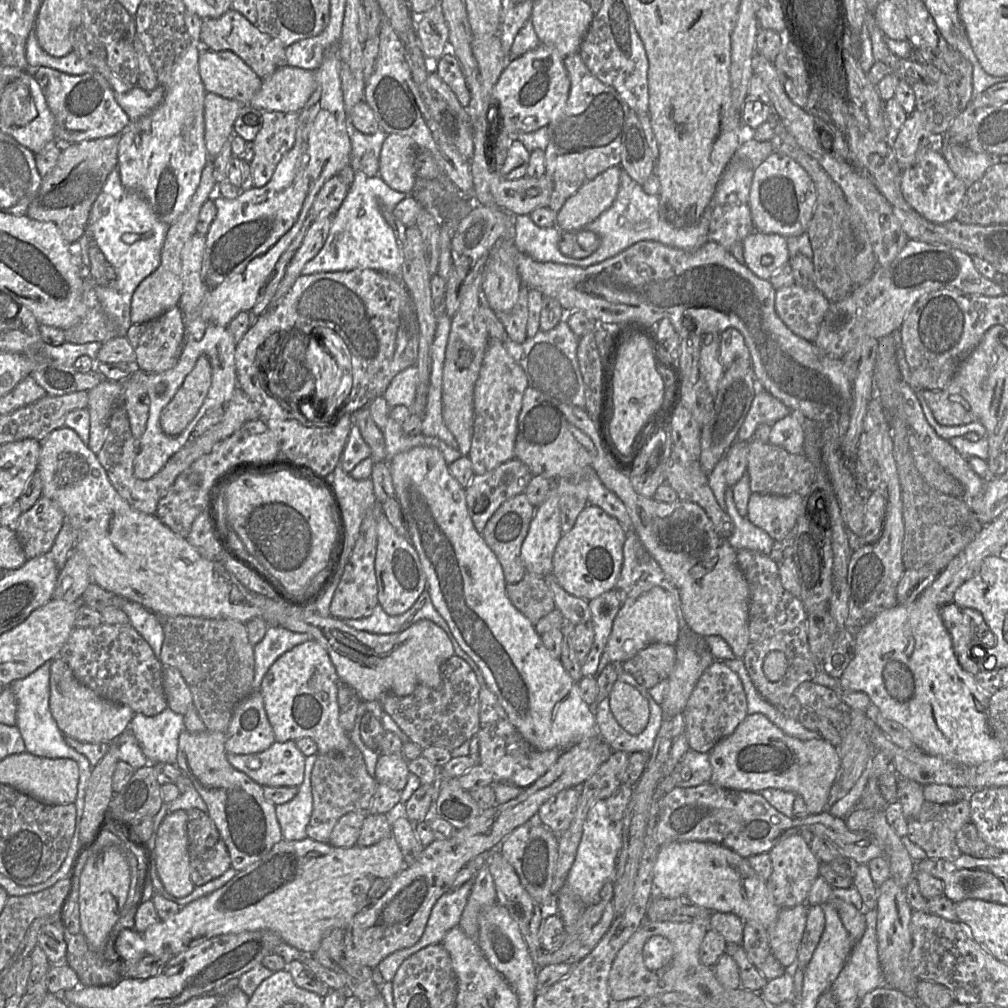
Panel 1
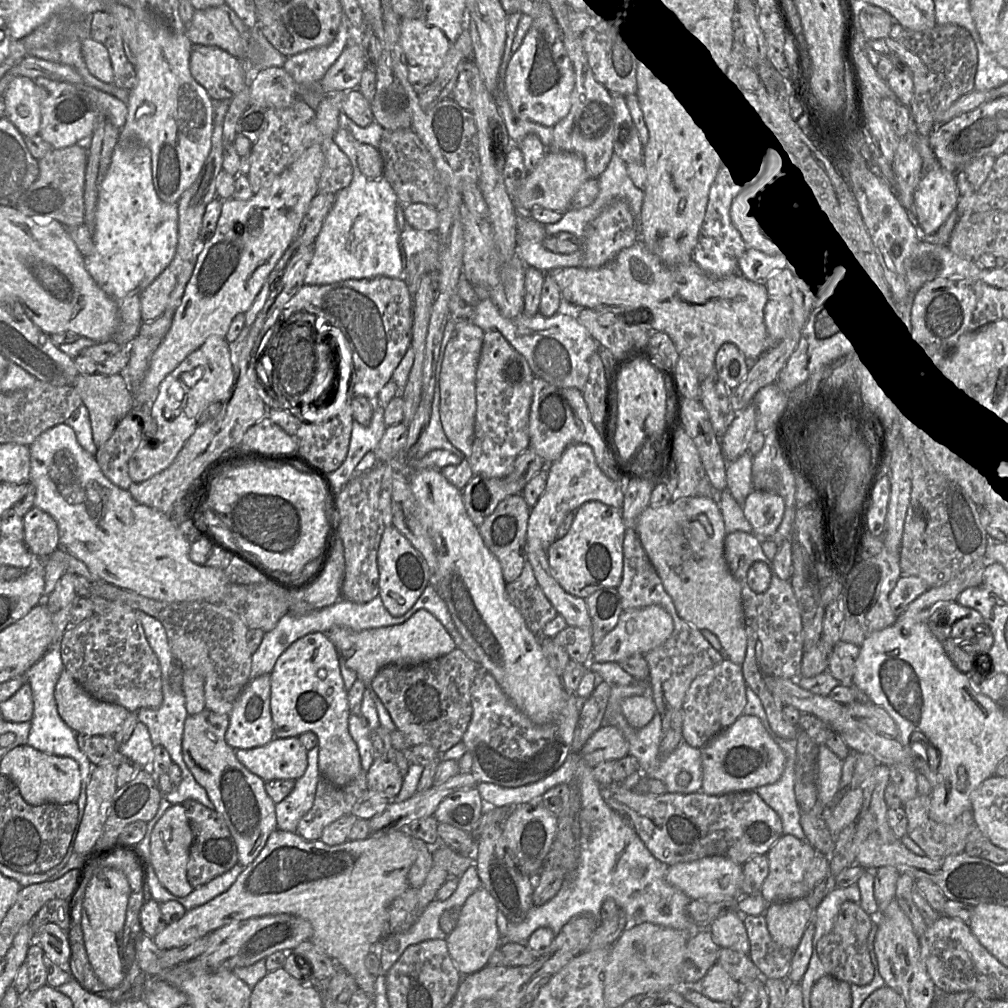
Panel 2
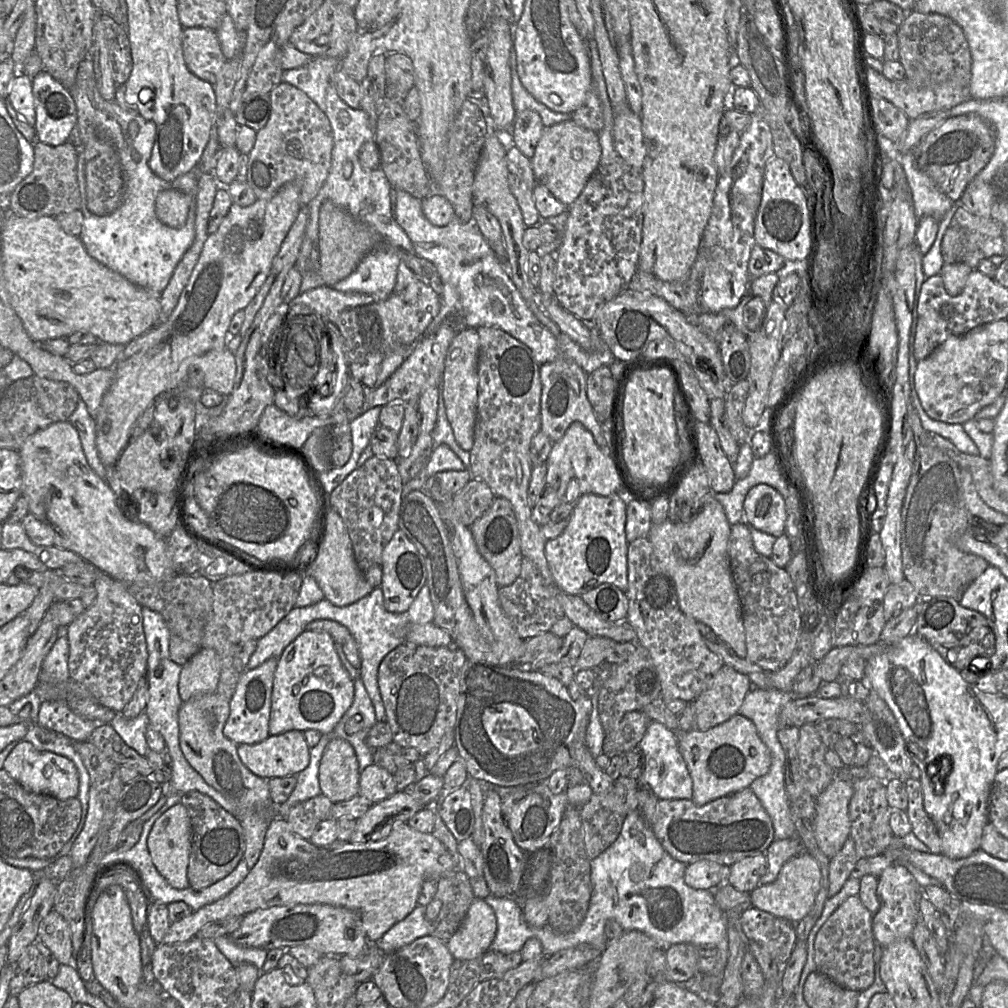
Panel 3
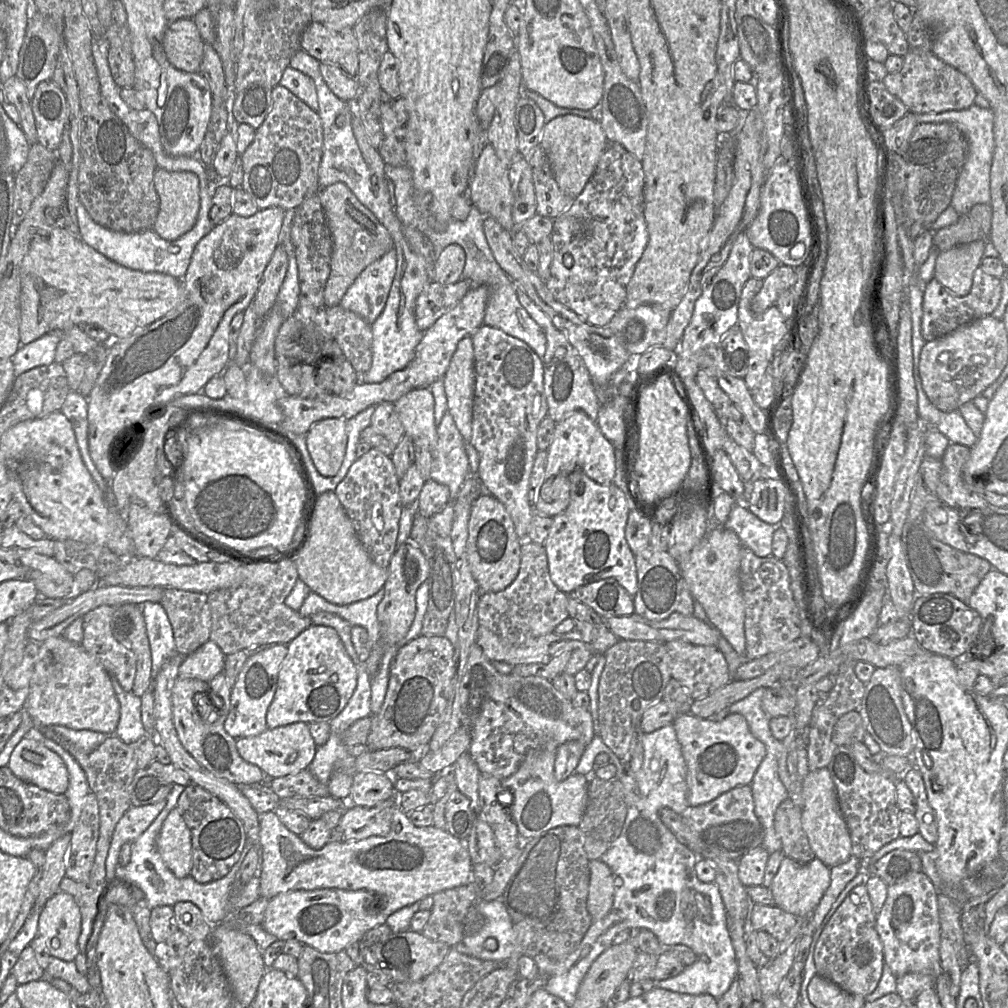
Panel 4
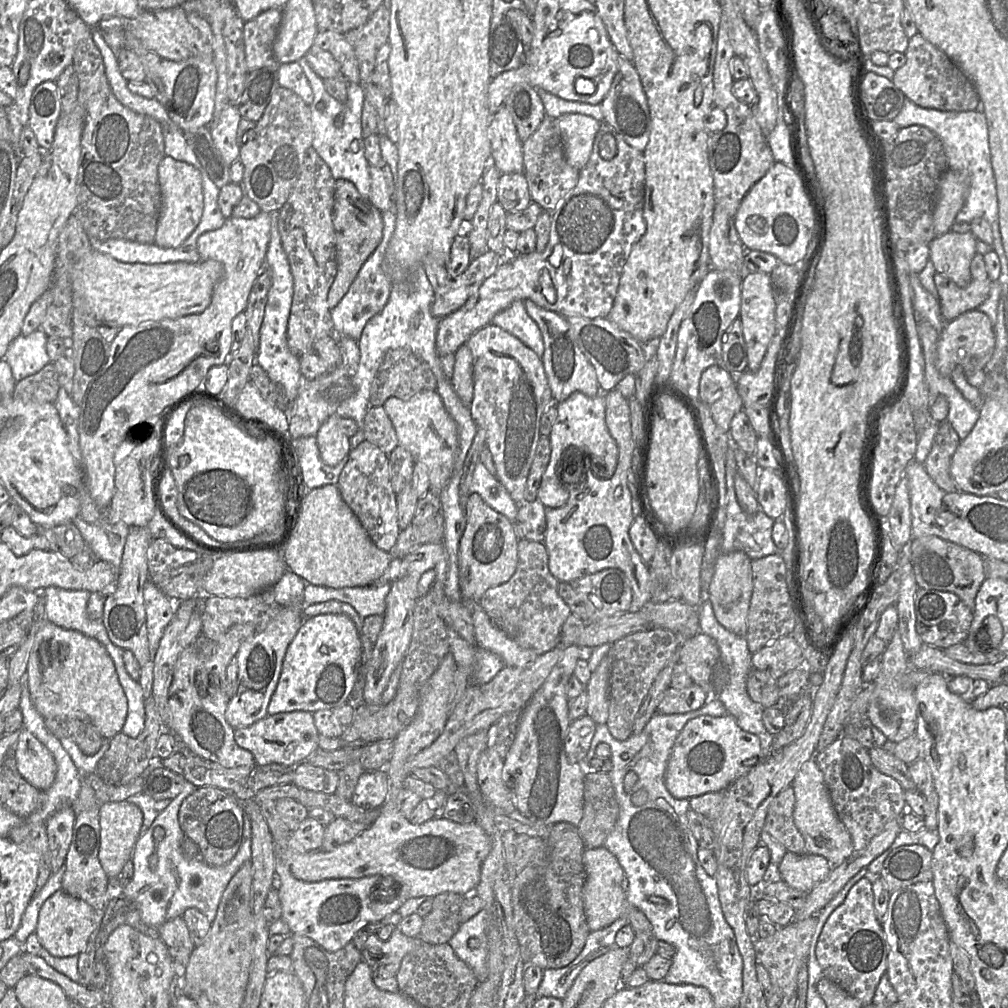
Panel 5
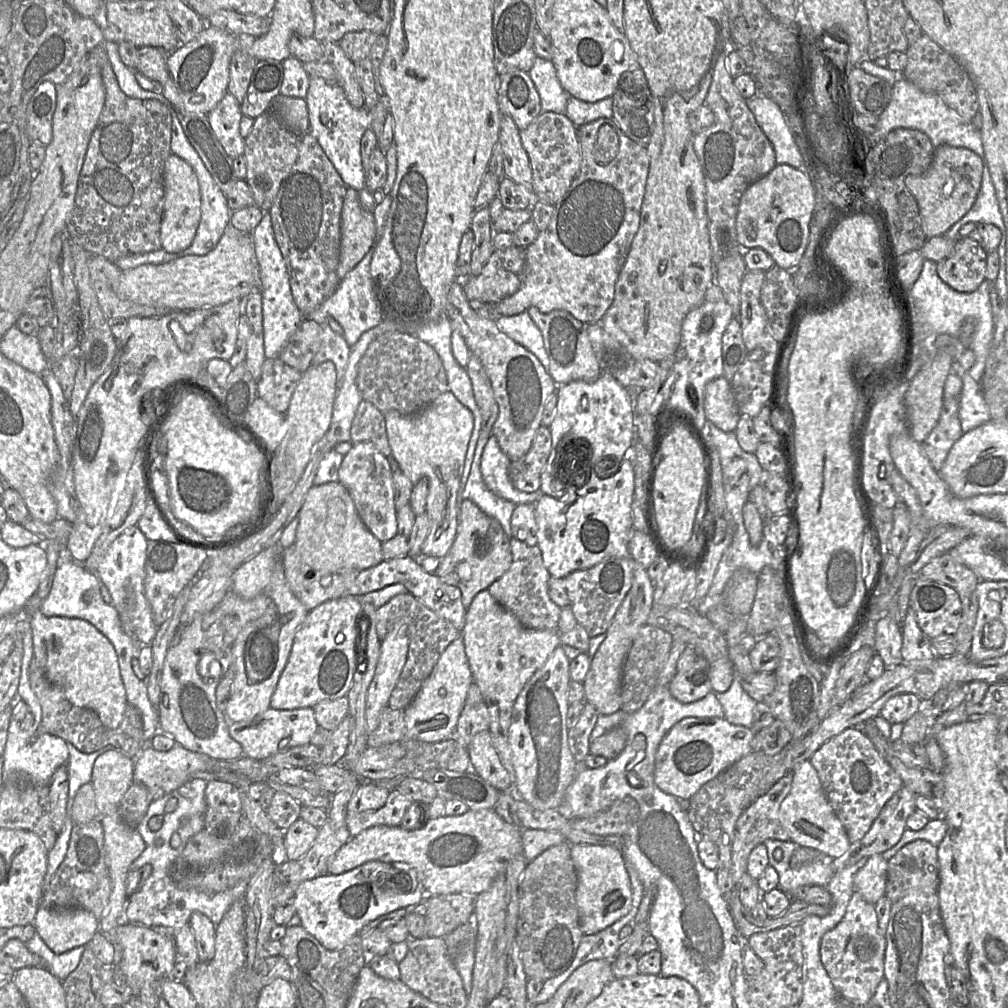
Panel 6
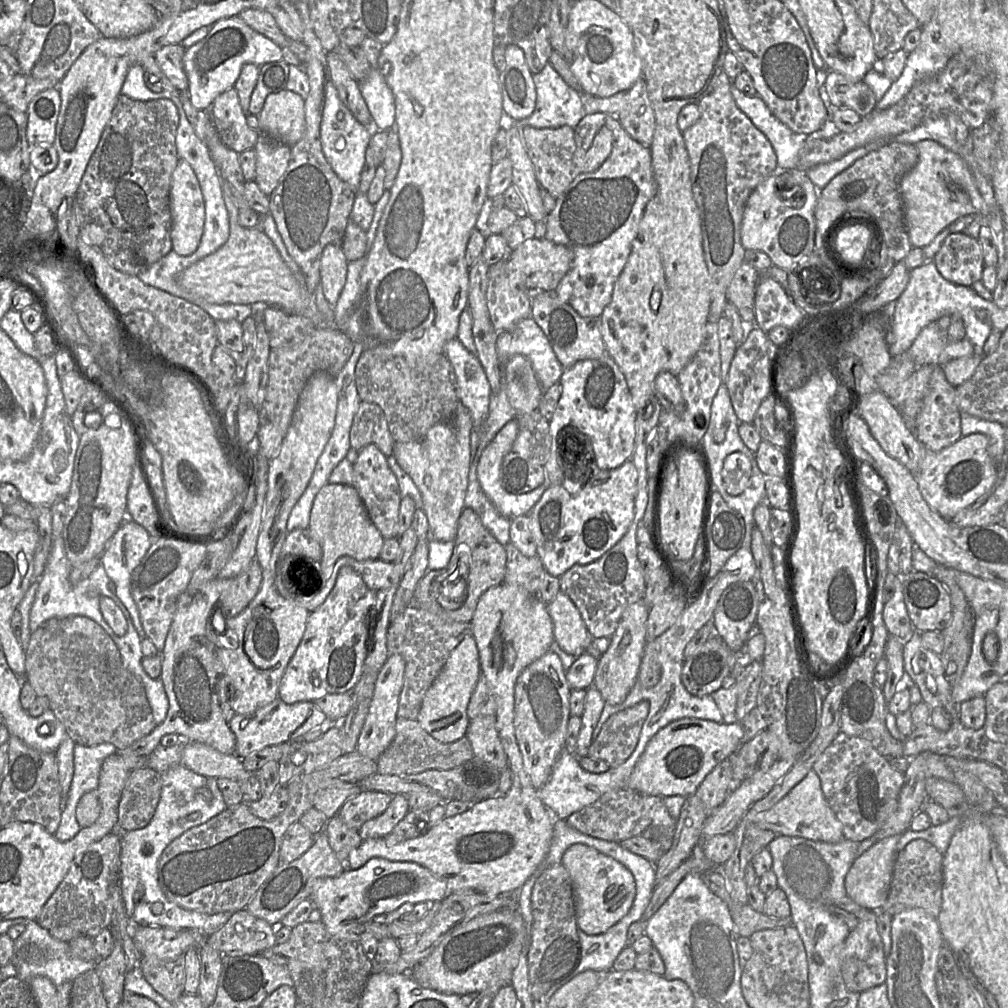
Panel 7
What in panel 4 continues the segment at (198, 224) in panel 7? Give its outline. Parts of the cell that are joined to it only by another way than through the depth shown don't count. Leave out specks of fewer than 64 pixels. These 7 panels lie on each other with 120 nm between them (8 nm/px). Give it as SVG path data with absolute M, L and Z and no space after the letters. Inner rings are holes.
M156 168L154 185L159 196L159 211L153 230L163 239L176 240L195 225L200 209L200 182L196 174L189 171L170 172Z

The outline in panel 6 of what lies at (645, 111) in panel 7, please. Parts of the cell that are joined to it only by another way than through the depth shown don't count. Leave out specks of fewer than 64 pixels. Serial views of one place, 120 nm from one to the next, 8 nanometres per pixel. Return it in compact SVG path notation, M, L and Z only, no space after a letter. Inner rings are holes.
M642 68L622 74L613 99L613 120L636 143L647 146L654 131L654 102Z

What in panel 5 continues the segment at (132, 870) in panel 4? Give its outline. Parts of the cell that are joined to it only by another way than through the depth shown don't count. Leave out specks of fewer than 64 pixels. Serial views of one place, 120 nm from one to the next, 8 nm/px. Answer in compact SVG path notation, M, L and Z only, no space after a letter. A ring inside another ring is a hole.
M188 781L183 790L170 799L168 806L155 818L145 833L139 835L132 852L133 877L123 885L122 897L129 901L138 911L144 924L159 927L175 917L182 917L187 908L196 908L212 922L216 916L222 894L231 878L240 867L251 859L251 822L243 812L243 832L240 847L235 856L221 866L210 866L200 858L186 858L181 849L181 841L187 837L178 821L178 812L183 800L196 790L196 786ZM156 827L162 827L165 837L155 840L153 832ZM156 853L158 861L155 868L149 867L148 858Z

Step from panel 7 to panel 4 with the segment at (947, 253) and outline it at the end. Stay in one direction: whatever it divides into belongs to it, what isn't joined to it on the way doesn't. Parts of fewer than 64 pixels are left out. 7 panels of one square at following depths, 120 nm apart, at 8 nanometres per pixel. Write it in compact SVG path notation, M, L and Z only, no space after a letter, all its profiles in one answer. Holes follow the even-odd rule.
M981 266L975 273L972 289L967 296L951 294L933 278L925 285L923 298L922 336L926 342L940 338L976 319L990 316L997 308L1002 294L1001 279L987 274Z

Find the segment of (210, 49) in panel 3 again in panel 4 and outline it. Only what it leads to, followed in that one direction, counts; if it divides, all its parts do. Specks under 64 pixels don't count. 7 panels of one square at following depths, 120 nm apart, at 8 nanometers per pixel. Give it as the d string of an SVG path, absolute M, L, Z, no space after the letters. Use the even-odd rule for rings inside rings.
M192 18L169 22L162 45L168 61L183 72L200 72L205 42Z

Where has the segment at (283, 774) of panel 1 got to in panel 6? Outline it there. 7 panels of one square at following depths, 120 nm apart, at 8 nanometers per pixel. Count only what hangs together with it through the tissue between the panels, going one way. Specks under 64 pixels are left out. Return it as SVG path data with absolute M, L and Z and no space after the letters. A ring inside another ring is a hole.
M270 707L252 720L230 722L229 725L230 736L242 746L244 756L255 760L264 760L295 746L310 743L317 729L314 709L310 707L294 710L277 710Z

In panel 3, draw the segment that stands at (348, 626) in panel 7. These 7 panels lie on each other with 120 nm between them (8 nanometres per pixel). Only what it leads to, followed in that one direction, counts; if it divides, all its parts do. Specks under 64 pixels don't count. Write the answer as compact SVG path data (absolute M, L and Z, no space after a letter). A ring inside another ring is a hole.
M305 630L278 658L274 672L269 734L315 729L330 734L354 697L354 680L342 665L332 637L323 631Z

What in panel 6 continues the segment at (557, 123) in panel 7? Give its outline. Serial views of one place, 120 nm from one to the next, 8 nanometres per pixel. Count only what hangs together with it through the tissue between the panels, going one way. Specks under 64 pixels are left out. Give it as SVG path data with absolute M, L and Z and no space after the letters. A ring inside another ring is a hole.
M537 57L528 72L541 102L541 112L565 114L569 93L562 87L552 61Z

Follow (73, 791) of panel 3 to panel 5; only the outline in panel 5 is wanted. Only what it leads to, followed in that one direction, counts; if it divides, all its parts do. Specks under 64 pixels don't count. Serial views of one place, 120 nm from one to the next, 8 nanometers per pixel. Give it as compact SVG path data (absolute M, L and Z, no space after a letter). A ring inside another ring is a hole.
M21 728L13 756L16 770L32 786L43 792L53 785L56 762L50 751L25 728Z

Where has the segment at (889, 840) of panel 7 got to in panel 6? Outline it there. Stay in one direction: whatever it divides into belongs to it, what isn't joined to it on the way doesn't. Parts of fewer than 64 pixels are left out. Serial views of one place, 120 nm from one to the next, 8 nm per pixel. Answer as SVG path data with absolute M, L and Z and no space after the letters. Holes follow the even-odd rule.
M882 854L869 857L854 877L854 889L866 901L876 904L886 895L888 861Z

